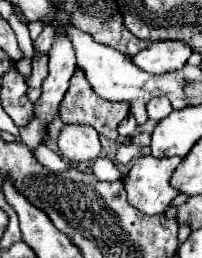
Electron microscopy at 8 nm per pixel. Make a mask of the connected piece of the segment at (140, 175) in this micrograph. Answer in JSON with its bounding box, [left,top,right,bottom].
[122,156,182,214]

